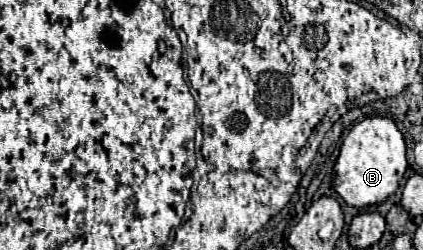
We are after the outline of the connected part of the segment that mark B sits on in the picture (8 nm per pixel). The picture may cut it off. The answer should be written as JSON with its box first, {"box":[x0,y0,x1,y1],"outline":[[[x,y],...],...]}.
{"box":[333,117,407,207],"outline":[[[369,117],[349,131],[333,167],[333,187],[349,207],[371,207],[383,203],[399,189],[407,169],[405,139],[397,125],[387,117]]]}

